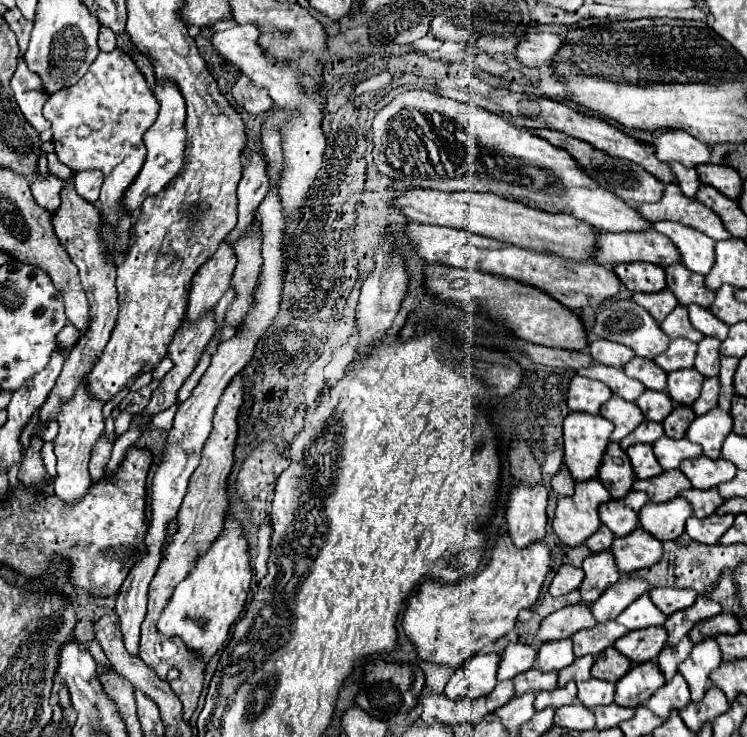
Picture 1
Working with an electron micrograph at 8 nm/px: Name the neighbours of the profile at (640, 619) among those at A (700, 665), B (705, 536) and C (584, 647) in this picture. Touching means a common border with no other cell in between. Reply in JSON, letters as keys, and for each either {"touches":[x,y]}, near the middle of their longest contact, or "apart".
{"A":"apart","B":"apart","C":{"touches":[621,624]}}

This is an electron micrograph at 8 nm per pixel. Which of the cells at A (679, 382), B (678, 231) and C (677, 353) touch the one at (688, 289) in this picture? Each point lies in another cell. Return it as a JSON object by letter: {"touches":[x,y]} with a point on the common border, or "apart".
{"A":"apart","B":{"touches":[691,270]},"C":"apart"}

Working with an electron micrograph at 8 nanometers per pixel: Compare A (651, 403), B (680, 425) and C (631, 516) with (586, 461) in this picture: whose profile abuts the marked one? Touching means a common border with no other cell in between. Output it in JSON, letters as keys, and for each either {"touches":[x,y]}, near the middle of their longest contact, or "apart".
{"A":"apart","B":"apart","C":"apart"}

